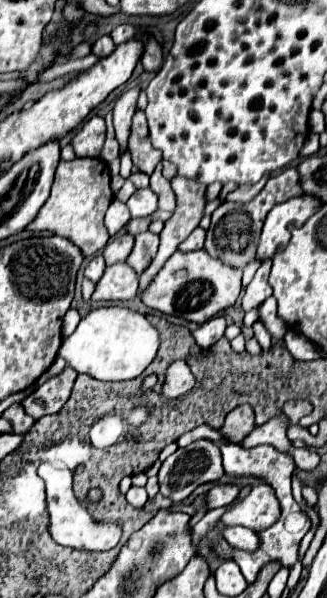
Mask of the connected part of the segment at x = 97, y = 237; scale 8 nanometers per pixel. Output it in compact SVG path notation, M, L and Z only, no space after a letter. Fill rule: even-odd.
M75 158L71 162L61 160L55 172L55 182L49 200L39 210L39 216L29 224L29 230L49 230L71 238L85 254L91 258L109 242L109 232L105 228L105 212L113 200L111 192L111 172L101 158Z

